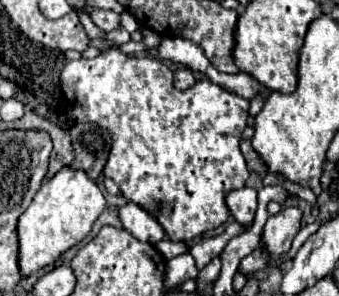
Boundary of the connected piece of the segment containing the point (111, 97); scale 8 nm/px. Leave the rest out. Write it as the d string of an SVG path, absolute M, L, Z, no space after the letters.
M110 49L106 55L94 59L68 61L60 81L62 91L70 101L70 119L92 121L112 135L112 151L104 175L120 187L128 201L134 201L152 213L164 227L168 239L190 243L188 239L216 229L228 219L226 195L232 189L244 187L250 175L238 145L242 131L246 129L248 99L230 93L208 79L200 79L190 89L178 91L172 85L172 71L164 61L154 57L130 57L118 49Z

